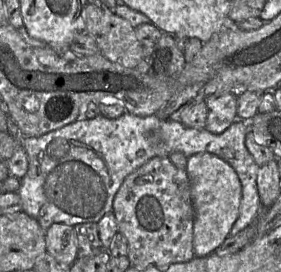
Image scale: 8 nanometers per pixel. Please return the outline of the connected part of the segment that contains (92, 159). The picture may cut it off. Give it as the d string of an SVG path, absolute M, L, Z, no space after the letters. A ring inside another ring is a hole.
M125 112L117 119L102 115L78 119L42 136L23 138L21 147L27 154L28 170L20 179L17 191L22 212L34 218L45 232L54 223L72 227L97 223L112 211L114 197L124 179L150 159L168 157L173 152L181 152L187 158L206 152L226 161L241 182L239 216L230 231L230 235L236 235L254 222L262 208L257 188L259 166L245 145L249 129L248 122L236 119L224 132L213 134L206 128L188 128L179 120L162 120L155 114L139 117Z

